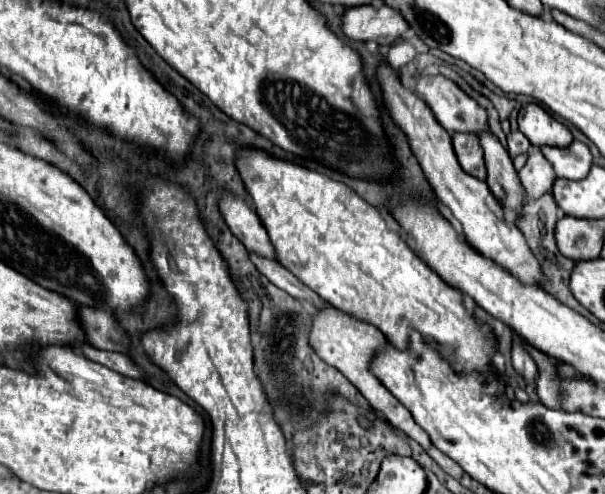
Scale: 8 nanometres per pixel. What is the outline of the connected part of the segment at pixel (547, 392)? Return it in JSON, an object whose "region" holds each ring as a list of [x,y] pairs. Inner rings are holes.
{"region":[[[526,347],[530,351],[530,355],[534,357],[538,371],[540,371],[540,379],[538,379],[538,397],[546,407],[554,407],[560,409],[560,391],[558,391],[558,381],[554,377],[554,365],[550,365],[550,357],[546,357],[544,353],[540,353],[534,347]]]}

